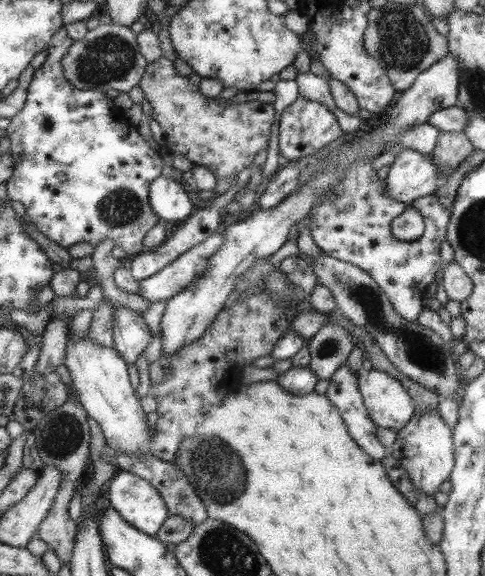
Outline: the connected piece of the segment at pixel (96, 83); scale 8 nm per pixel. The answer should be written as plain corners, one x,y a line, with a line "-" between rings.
112,23
98,24
88,30
82,39
73,41
61,59
66,81
79,90
106,92
108,89
116,89
118,92
128,92
139,83
147,64
140,53
136,36
129,27

